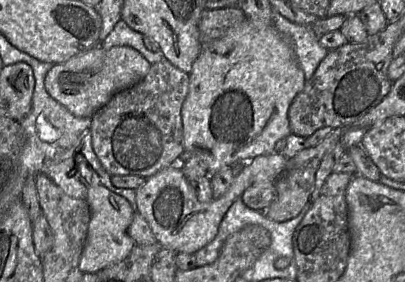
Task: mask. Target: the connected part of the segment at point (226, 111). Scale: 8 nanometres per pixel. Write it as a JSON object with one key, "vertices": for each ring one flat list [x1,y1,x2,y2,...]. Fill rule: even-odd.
{"vertices":[[246,18,232,26,222,37,205,43,192,64,189,91,181,108,183,158,198,156,210,175,234,163,274,153,277,143,291,134,288,110,305,83,304,72,291,43,273,24,257,27]]}

